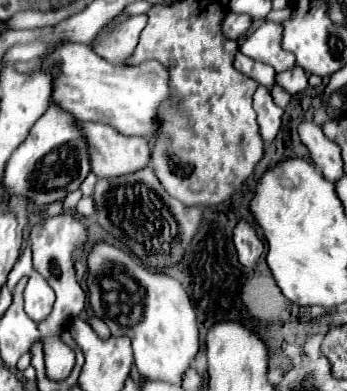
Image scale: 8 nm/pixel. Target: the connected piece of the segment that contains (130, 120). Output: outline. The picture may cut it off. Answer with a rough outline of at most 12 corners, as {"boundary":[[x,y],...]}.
{"boundary":[[65,43],[53,101],[81,121],[155,137],[173,101],[157,59],[113,65]]}

